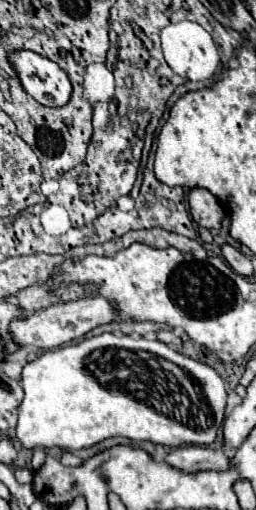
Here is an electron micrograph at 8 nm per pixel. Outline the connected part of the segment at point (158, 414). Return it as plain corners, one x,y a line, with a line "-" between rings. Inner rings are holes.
102,333
96,337
88,337
82,343
76,345
64,345
60,349
52,349
42,353
40,357
36,357
34,361
26,363
24,371
22,371
22,387
24,387
24,399
18,405
18,425
16,425
16,439
22,443
24,449
62,449
62,451
78,451
78,449
86,449
92,447
108,437
126,437
130,441
152,441
152,443
160,443
166,447
180,447
180,445
210,445
216,439
218,427
224,421
224,409
226,409
226,385
222,381
222,377
208,367
206,363
194,361
174,349
170,349
168,345
160,343
160,341
148,341
148,339
132,339
128,335
112,335
112,333

